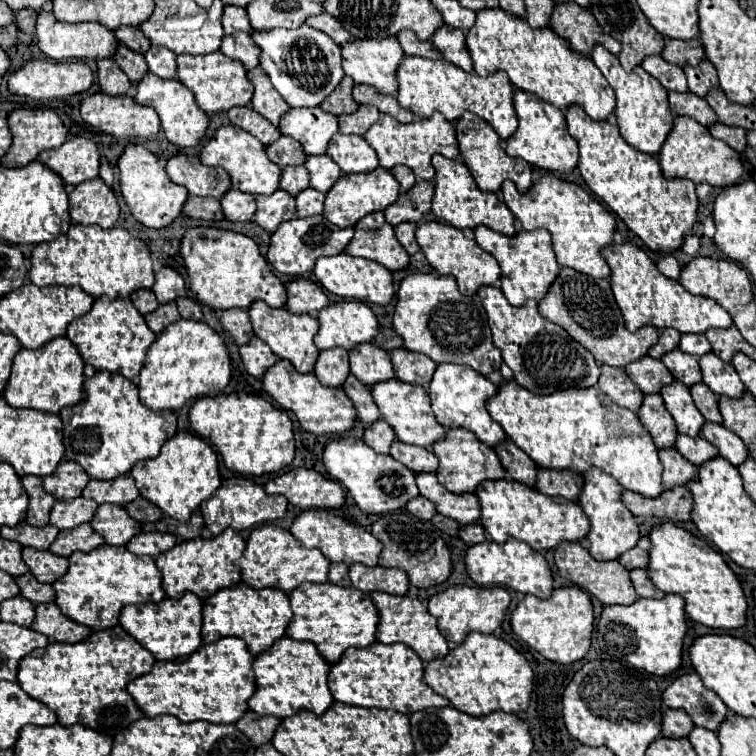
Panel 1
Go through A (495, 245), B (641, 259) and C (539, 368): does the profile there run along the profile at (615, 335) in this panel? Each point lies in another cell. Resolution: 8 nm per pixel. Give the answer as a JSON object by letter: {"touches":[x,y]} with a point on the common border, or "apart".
{"A":{"touches":[551,285]},"B":{"touches":[622,313]},"C":{"touches":[568,333]}}

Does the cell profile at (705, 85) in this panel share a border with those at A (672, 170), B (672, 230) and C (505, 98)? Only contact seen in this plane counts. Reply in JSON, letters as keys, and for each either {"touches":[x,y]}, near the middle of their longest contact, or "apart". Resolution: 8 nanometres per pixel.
{"A":"apart","B":"apart","C":"apart"}

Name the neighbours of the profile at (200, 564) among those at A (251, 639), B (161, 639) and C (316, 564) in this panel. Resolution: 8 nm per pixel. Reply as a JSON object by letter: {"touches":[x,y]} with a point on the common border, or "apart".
{"A":{"touches":[222,589]},"B":{"touches":[184,594]},"C":{"touches":[239,561]}}

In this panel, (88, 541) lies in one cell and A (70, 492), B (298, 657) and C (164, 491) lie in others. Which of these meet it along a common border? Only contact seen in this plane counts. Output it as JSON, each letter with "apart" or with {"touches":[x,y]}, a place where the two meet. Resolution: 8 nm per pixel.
{"A":"apart","B":"apart","C":"apart"}

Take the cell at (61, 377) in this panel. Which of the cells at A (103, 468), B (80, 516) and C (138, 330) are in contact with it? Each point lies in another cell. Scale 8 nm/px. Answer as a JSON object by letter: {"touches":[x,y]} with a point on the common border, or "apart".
{"A":{"touches":[79,401]},"B":"apart","C":{"touches":[76,348]}}

